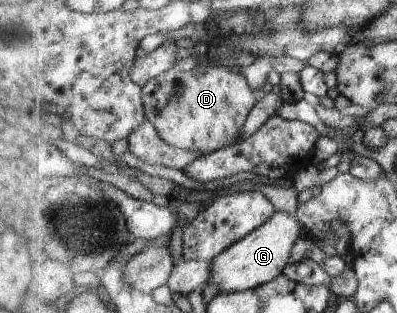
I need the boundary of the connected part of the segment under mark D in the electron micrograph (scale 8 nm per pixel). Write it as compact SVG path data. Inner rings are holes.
M175 65L171 70L146 82L142 91L146 118L156 126L163 140L178 149L196 151L202 155L199 157L212 155L220 148L230 147L245 140L244 127L251 109L259 99L243 74L235 74L223 66L195 66L190 71L185 71Z

